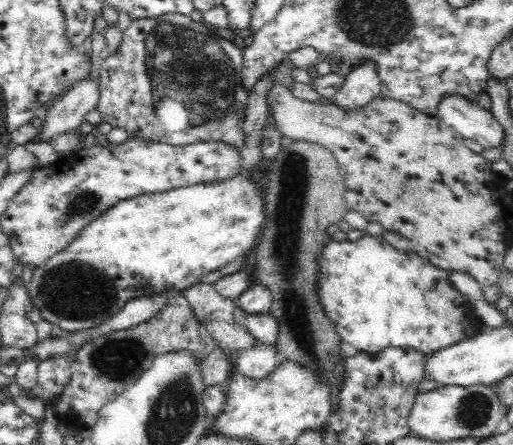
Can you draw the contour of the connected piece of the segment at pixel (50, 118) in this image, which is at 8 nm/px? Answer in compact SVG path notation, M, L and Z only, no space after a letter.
M83 78L67 94L52 101L48 107L47 117L42 121L41 130L34 139L39 142L50 142L57 135L85 128L84 116L96 108L98 101L98 79L88 81Z

